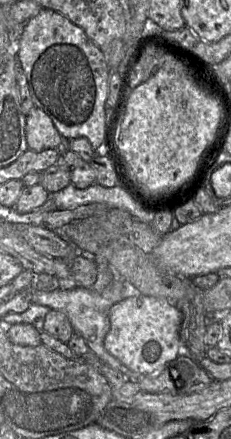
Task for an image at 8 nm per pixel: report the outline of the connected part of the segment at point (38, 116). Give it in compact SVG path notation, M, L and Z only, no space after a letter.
M36 107L27 115L25 134L28 149L34 152L47 149L68 149L50 117Z

